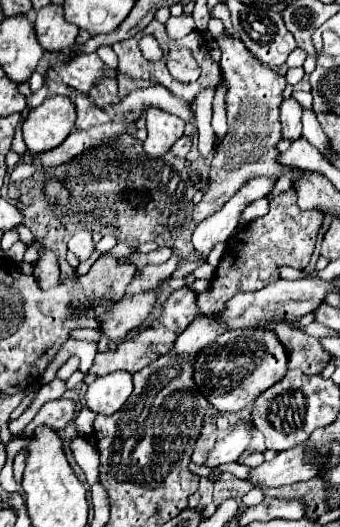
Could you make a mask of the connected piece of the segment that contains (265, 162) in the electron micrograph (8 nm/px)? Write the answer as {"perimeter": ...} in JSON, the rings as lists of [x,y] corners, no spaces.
{"perimeter":[[[227,29],[217,37],[221,49],[221,71],[227,81],[227,125],[229,131],[213,157],[209,169],[209,189],[205,191],[203,199],[193,209],[193,223],[201,223],[203,219],[211,217],[221,209],[225,201],[253,175],[269,175],[269,171],[277,171],[277,175],[293,171],[293,167],[281,167],[277,163],[279,151],[275,149],[277,141],[281,139],[281,123],[279,123],[279,105],[283,101],[285,77],[277,75],[269,67],[257,63],[253,55],[249,55],[247,47],[243,47],[237,35],[231,35]]]}

